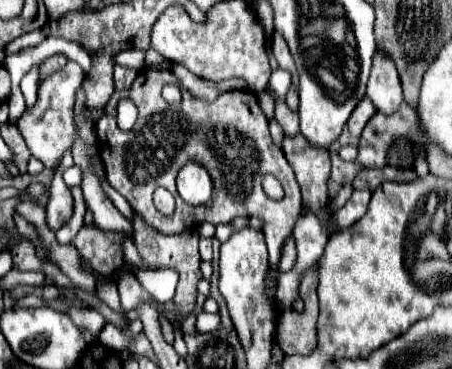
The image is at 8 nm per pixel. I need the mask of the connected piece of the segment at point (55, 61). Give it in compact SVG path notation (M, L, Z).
M55 53L55 55L47 57L45 61L41 61L41 65L39 65L39 81L37 83L43 83L45 77L49 77L55 71L59 71L59 67L63 67L65 61L67 61L67 57L61 55L61 53Z

